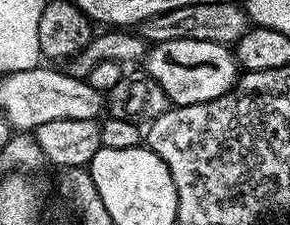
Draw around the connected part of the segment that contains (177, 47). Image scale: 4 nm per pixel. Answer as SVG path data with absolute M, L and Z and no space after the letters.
M185 39L184 41L155 43L146 52L144 66L146 66L144 67L145 74L152 76L156 85L160 85L160 89L164 89L164 93L168 93L171 104L179 107L212 101L216 97L228 93L238 82L240 74L240 66L235 52L227 44L213 43L212 41L188 41Z

